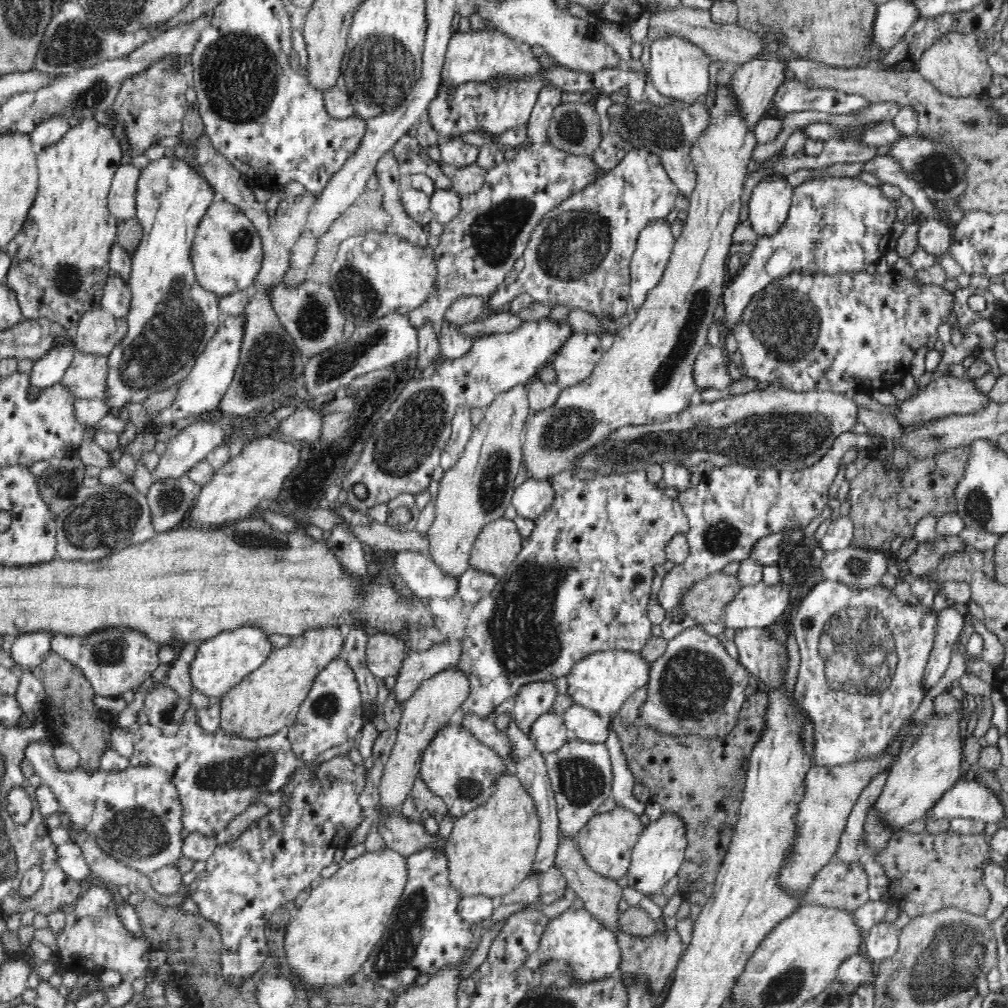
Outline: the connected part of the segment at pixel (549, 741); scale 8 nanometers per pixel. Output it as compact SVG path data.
M548 711L529 724L527 735L545 756L556 750L569 735L563 715Z

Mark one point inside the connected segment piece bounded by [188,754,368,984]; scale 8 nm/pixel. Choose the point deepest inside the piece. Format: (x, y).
(268, 865)

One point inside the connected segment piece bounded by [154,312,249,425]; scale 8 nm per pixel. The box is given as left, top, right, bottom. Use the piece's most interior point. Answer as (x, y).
(214, 371)

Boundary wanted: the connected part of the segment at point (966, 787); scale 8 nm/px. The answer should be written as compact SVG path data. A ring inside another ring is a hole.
M965 780L948 790L942 796L941 801L926 816L931 816L932 819L946 818L947 820L950 820L952 817L964 817L998 823L1006 816L1006 806L1002 804L998 795L990 787L986 786L983 781Z

